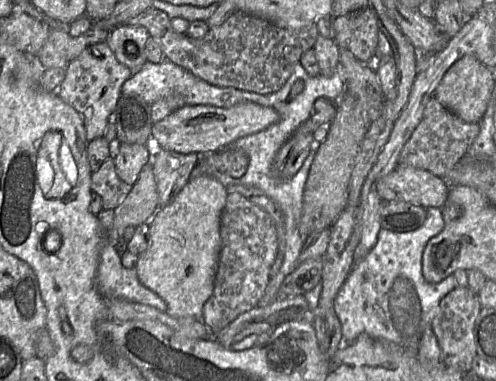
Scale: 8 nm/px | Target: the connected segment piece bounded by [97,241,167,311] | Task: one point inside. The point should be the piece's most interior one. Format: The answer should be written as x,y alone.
114,281

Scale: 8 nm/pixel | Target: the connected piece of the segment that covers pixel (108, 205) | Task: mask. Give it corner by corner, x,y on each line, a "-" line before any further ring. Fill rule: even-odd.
113,155
91,174
91,191
101,197
102,209
104,210
114,211
132,188
133,186
119,178

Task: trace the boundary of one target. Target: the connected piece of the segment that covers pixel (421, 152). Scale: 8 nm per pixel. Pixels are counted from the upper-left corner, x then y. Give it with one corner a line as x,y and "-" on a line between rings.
432,96
425,107
420,124
403,147
399,163
426,170
444,178
465,155
479,132
478,123
462,120

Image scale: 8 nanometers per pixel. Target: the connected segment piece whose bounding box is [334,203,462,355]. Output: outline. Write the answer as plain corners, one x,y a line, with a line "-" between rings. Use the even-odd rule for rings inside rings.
456,203
426,209
425,222
414,231
393,232
381,227
376,245
352,267
334,299
343,343
351,343
365,333
418,354
420,339
423,332
431,327
441,299
457,287
454,274
438,283
427,282
422,274
422,255
428,241
443,230
444,222
462,215
462,208

